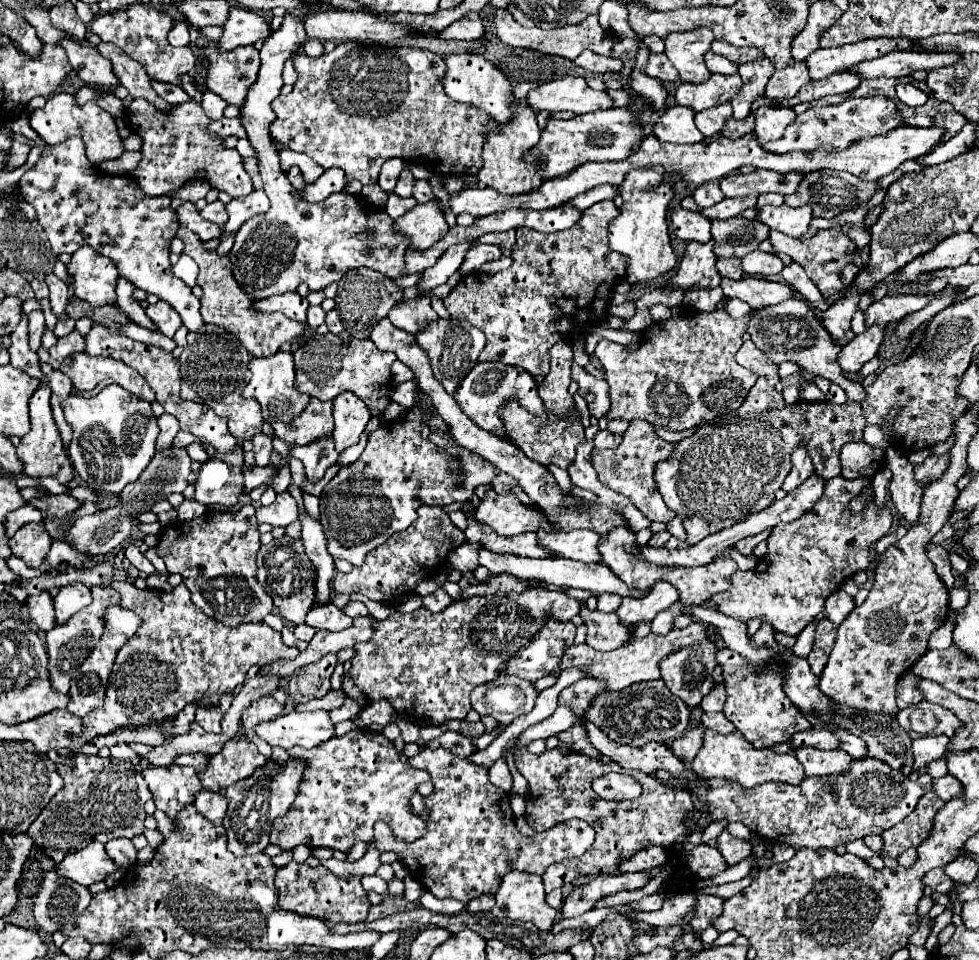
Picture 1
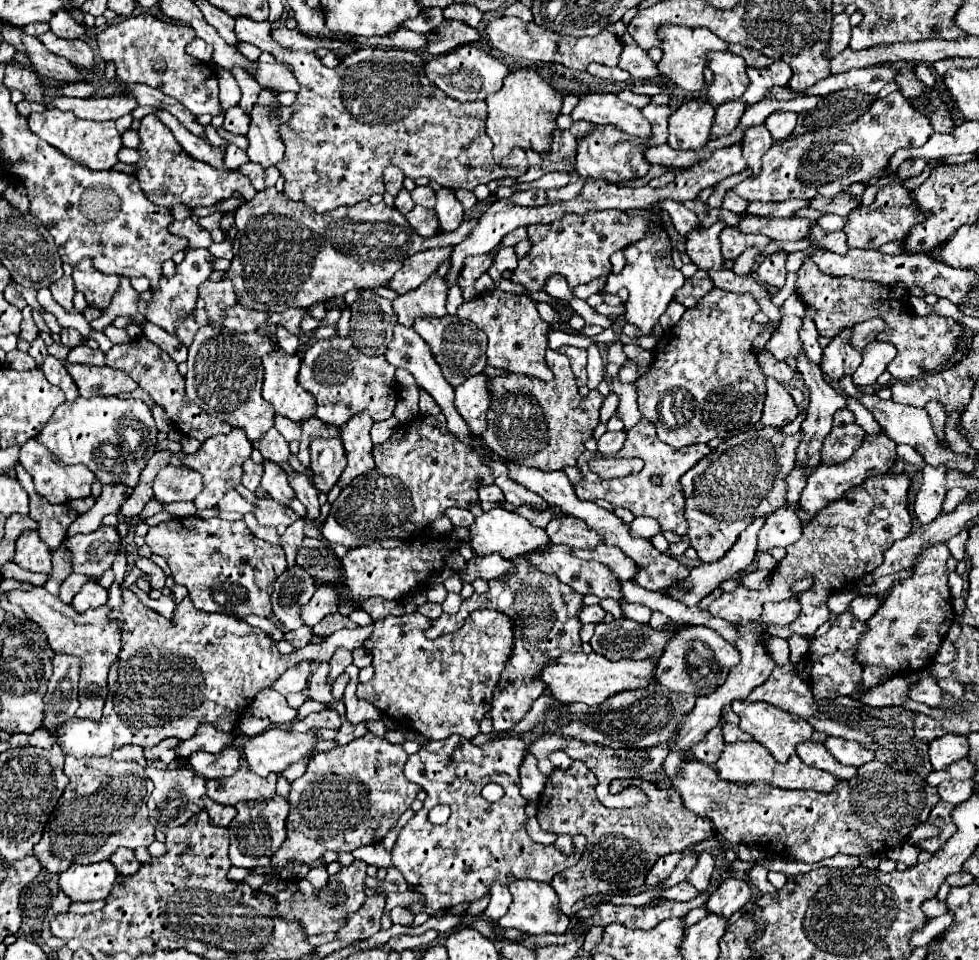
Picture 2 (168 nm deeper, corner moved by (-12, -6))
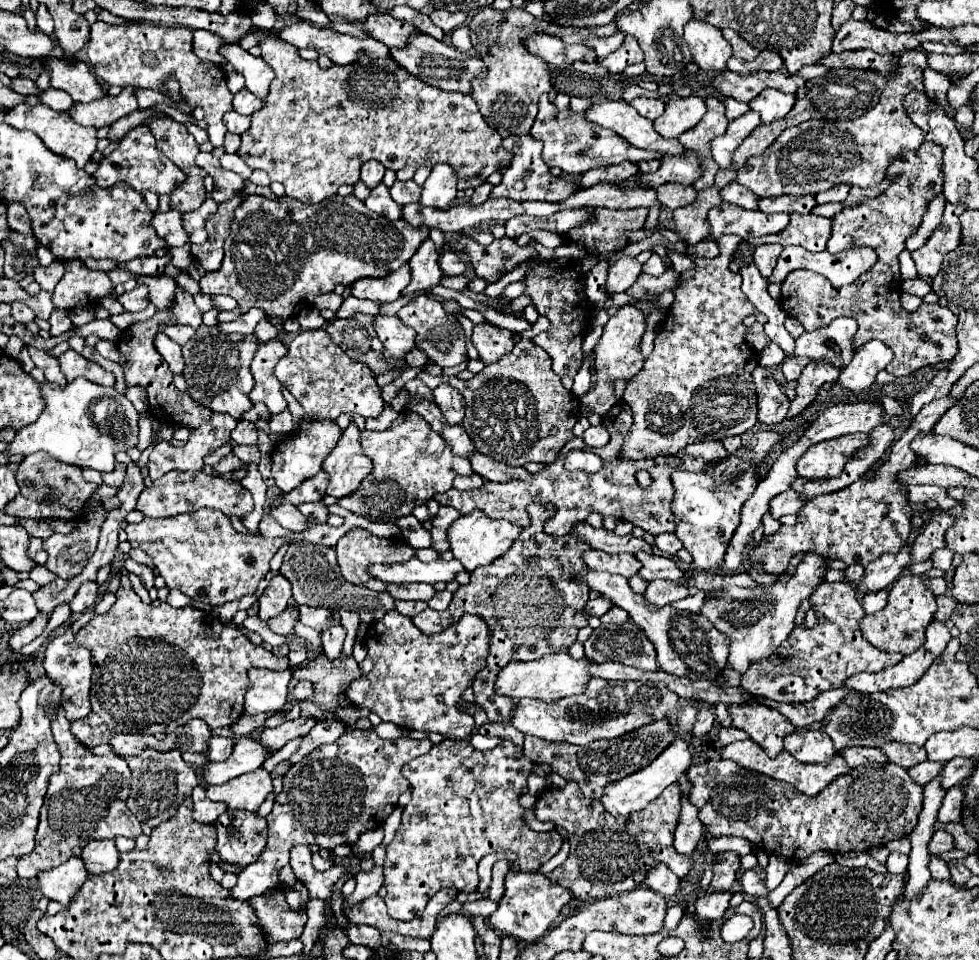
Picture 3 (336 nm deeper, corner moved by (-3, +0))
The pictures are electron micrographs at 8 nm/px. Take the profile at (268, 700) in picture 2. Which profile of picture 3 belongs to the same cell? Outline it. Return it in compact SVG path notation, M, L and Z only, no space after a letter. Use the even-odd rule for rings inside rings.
M250 668L248 678L252 686L244 696L244 712L258 714L258 712L272 712L282 710L286 704L288 682L292 678L292 670L258 670Z

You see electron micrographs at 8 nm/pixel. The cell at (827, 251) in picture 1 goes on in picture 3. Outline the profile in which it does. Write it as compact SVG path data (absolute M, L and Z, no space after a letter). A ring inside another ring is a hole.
M922 142L920 148L902 150L900 154L902 156L892 160L890 168L886 170L886 174L890 178L894 176L894 180L884 190L884 194L880 194L876 198L868 198L858 206L846 206L832 218L832 236L828 240L828 250L830 252L842 252L842 250L854 248L854 246L870 246L878 252L878 264L868 274L860 276L854 284L844 286L840 290L834 288L830 284L830 280L826 280L824 276L810 274L808 270L794 270L782 282L780 304L782 304L784 312L788 316L794 316L796 320L800 320L806 330L824 328L834 318L840 318L840 316L856 318L858 332L854 336L854 346L858 348L872 338L882 340L894 352L892 368L888 368L888 372L894 374L894 376L908 376L922 366L938 364L938 362L950 362L958 354L958 344L956 344L956 316L954 316L954 312L950 312L948 308L942 308L940 304L922 304L916 312L908 312L900 304L902 288L900 288L900 278L898 278L900 276L898 274L900 272L898 254L906 248L906 238L912 236L918 230L920 220L926 214L928 202L934 200L938 194L942 194L942 148L938 148L938 144L934 144L934 142Z

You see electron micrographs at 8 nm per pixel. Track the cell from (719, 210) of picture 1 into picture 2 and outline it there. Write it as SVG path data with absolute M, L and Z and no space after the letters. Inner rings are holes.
M787 200L787 202L751 202L747 214L753 216L775 216L775 218L791 218L797 210L805 208L807 202Z

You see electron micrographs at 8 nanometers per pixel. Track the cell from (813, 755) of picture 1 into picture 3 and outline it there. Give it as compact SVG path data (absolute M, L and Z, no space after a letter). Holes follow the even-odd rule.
M796 730L794 734L786 736L784 750L804 764L830 764L836 754L834 744L826 732L810 730Z

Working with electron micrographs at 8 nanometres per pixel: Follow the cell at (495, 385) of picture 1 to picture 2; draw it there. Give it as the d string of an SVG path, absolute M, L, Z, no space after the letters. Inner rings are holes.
M471 376L463 386L455 388L455 408L467 422L473 434L481 434L487 428L485 412L489 408L491 394L487 390L487 376Z

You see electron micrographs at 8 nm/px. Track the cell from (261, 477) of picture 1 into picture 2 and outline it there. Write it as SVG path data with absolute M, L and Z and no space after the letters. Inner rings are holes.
M247 460L243 462L243 478L241 478L241 484L245 488L249 488L251 492L257 490L257 486L261 484L261 464L255 464L253 460Z

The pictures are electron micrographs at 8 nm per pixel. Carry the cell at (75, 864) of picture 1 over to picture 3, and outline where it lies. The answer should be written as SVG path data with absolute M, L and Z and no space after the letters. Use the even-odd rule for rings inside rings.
M72 856L64 864L38 874L42 894L64 906L70 904L72 896L82 888L86 878L88 878L88 870L80 856Z

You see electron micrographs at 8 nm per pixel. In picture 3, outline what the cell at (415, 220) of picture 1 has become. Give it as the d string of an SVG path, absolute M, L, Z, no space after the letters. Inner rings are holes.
M448 164L434 166L432 174L422 186L420 202L422 206L434 206L434 208L450 208L450 204L456 200L456 176L454 170Z

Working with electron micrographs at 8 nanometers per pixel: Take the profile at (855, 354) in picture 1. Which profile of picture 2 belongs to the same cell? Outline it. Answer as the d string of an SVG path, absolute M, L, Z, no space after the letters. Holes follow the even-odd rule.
M887 342L867 344L863 348L863 362L853 374L855 386L873 386L895 356L897 356L897 350L893 344L887 344Z

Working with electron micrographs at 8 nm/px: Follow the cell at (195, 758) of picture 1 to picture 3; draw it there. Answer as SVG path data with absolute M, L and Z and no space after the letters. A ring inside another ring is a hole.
M212 736L208 742L208 750L204 754L206 754L208 762L224 762L232 754L232 746L234 746L234 742L230 738Z

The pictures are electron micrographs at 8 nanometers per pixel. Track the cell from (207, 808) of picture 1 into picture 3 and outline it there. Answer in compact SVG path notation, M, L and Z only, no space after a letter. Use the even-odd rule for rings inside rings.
M196 788L192 792L192 800L194 800L194 820L196 822L210 822L214 824L216 818L226 812L226 804L218 804L218 802L210 802L204 796L204 788Z

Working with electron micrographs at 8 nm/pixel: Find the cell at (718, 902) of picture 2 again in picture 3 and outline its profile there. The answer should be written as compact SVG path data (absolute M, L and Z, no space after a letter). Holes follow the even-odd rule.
M736 852L718 854L718 862L714 866L714 878L710 882L714 892L730 892L736 880L736 872L740 868L740 856Z

